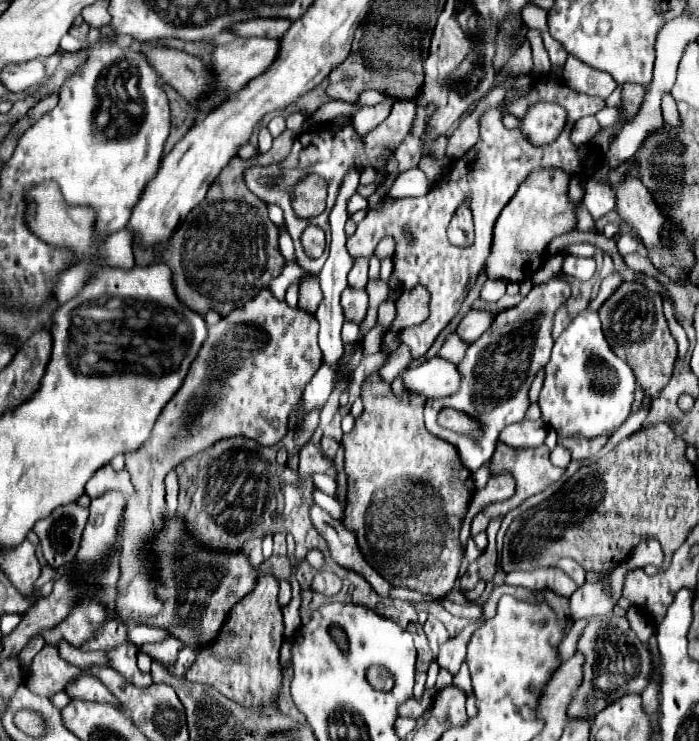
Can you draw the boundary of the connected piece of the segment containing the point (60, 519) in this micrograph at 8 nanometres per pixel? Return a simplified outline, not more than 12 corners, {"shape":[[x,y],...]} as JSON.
{"shape":[[61,505],[33,531],[49,567],[73,561],[87,509]]}

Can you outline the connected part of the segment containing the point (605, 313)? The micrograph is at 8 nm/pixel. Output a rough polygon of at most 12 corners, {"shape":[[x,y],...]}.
{"shape":[[659,295],[603,303],[607,343],[653,399],[677,359]]}

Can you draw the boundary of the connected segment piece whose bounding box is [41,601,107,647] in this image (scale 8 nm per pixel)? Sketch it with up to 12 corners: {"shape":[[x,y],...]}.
{"shape":[[97,601],[77,605],[65,621],[41,633],[81,647],[105,621]]}

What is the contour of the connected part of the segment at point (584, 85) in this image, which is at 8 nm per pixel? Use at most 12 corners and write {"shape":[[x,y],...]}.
{"shape":[[567,59],[563,79],[571,89],[607,99],[617,89],[611,75]]}

